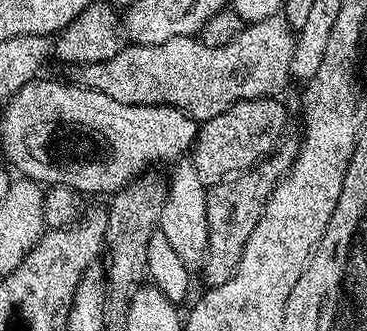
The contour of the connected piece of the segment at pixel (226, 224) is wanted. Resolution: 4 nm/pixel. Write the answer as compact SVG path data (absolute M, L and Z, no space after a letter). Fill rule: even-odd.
M278 138L277 145L269 151L264 160L251 170L243 170L224 182L208 187L205 203L207 204L207 256L203 273L206 287L227 284L243 256L243 248L247 244L247 236L255 232L255 224L259 224L259 216L265 211L271 192L285 177L285 173L295 164L297 153L301 147L301 138Z

